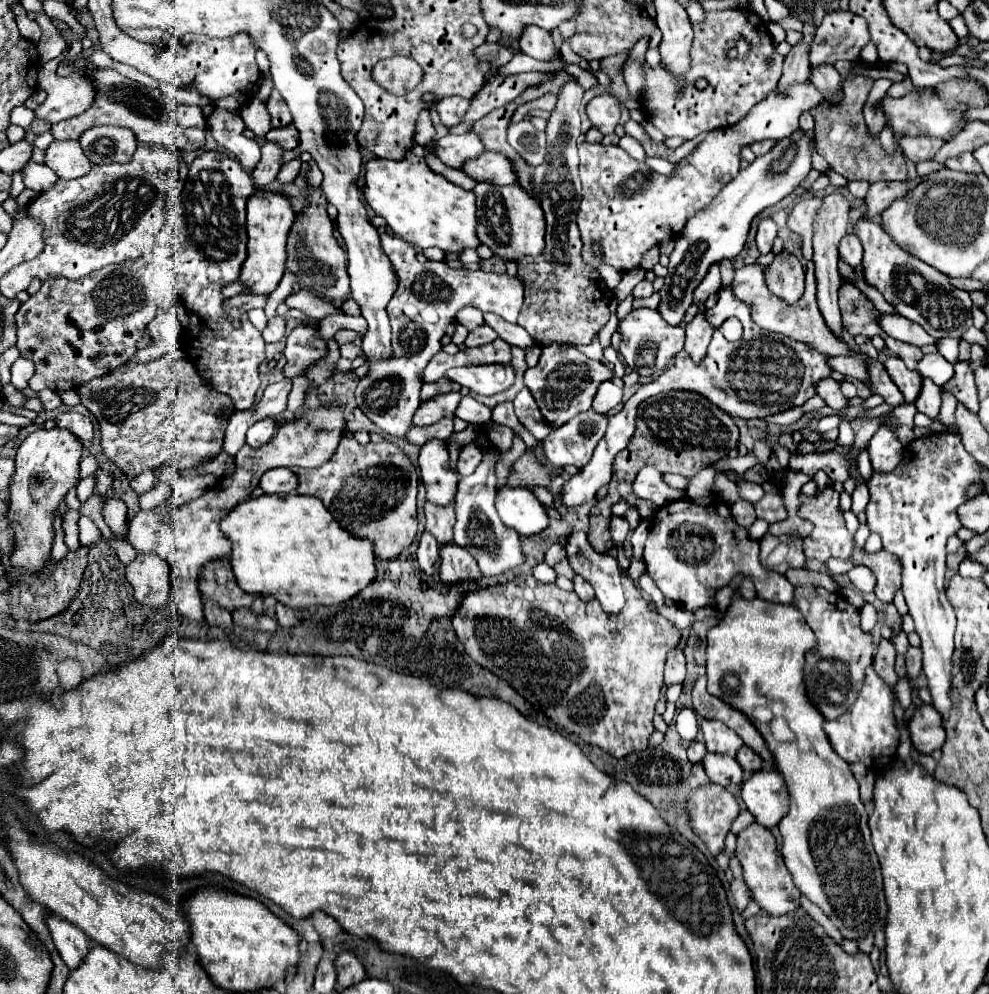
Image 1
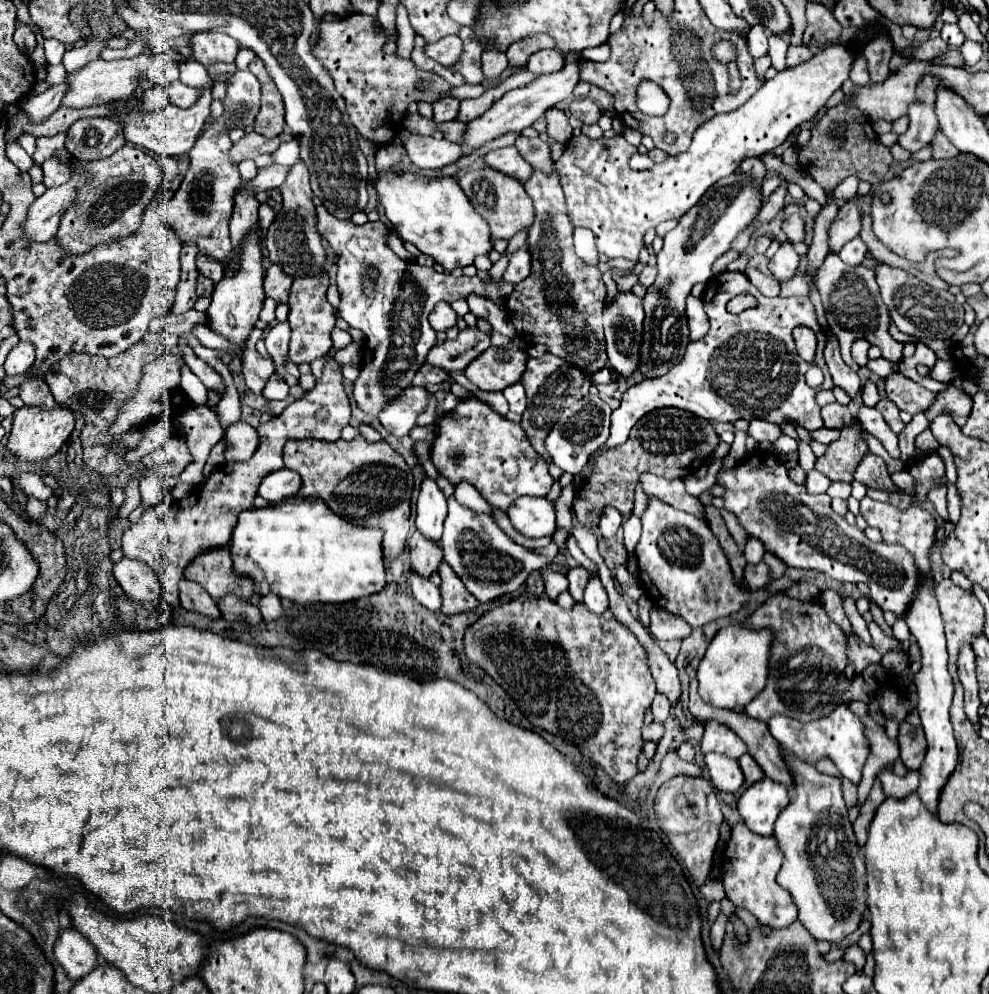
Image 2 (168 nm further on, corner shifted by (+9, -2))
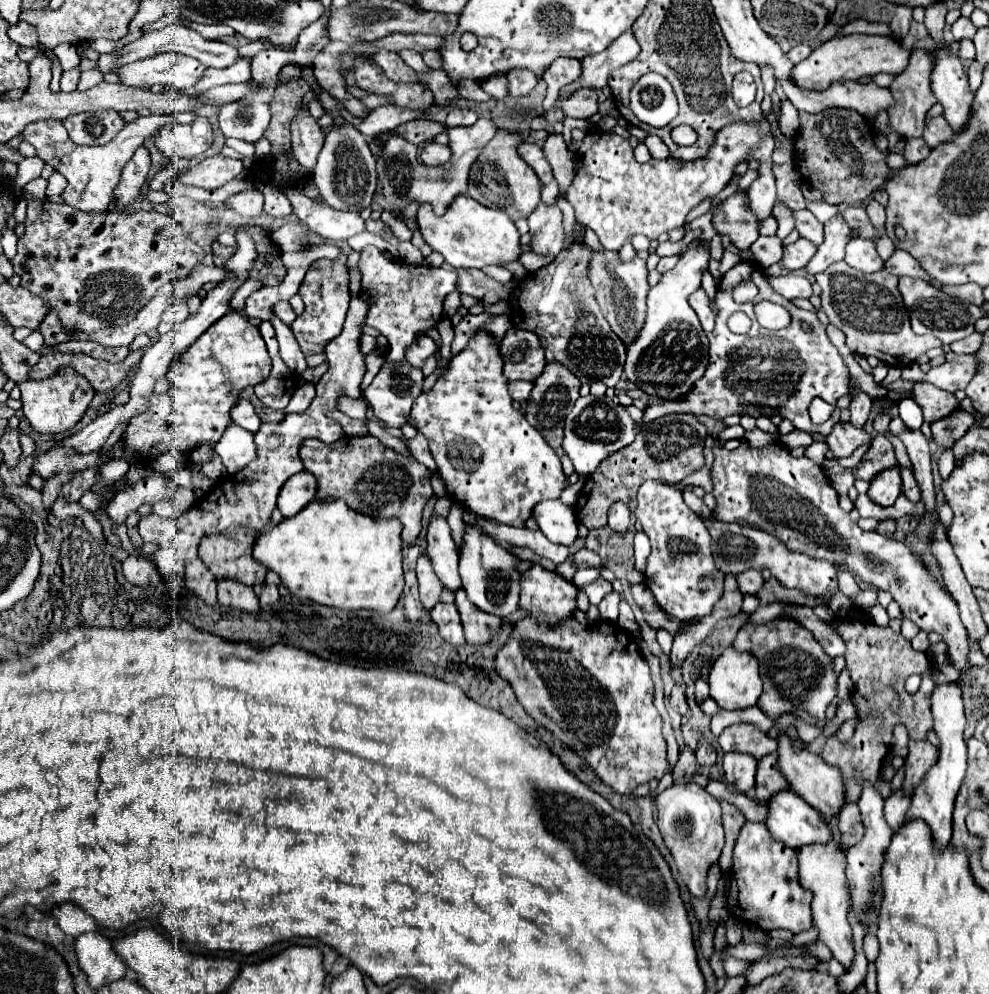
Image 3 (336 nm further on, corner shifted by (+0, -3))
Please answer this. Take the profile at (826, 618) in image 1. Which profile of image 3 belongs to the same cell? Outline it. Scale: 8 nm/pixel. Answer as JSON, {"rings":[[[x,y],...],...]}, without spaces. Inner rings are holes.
{"rings":[[[773,619],[769,623],[753,625],[747,623],[737,633],[733,647],[737,651],[747,651],[759,661],[759,673],[763,679],[763,693],[759,697],[759,709],[777,719],[783,713],[789,713],[793,707],[807,711],[815,719],[825,719],[827,705],[837,695],[837,679],[833,673],[833,659],[829,659],[817,639],[797,621]]]}

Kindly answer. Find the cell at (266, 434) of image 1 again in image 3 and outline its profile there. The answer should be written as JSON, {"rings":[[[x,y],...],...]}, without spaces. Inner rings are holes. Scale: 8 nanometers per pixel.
{"rings":[[[235,423],[229,425],[229,429],[223,433],[223,437],[213,447],[213,451],[219,455],[221,463],[227,467],[227,471],[231,475],[237,475],[253,459],[257,459],[255,443],[253,443],[253,433],[241,429]]]}

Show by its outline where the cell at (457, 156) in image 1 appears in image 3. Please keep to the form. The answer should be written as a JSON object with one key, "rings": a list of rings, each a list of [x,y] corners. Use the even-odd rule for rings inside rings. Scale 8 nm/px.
{"rings":[[[427,143],[425,149],[421,151],[421,161],[425,165],[443,165],[451,159],[451,149],[447,145],[439,145],[439,143]]]}

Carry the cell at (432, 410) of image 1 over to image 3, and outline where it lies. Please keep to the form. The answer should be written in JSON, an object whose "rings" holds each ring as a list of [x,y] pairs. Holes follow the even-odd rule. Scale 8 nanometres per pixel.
{"rings":[[[383,363],[379,373],[375,375],[373,383],[363,391],[363,395],[365,395],[367,403],[371,405],[371,409],[375,411],[375,417],[379,421],[383,421],[387,427],[399,429],[409,419],[411,405],[419,397],[421,391],[423,391],[421,369],[415,369],[409,363]]]}

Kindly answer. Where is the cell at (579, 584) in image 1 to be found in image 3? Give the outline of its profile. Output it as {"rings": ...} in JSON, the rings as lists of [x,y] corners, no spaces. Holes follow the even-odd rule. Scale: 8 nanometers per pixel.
{"rings":[[[597,579],[595,583],[587,585],[583,591],[589,595],[591,605],[599,605],[599,603],[603,601],[603,597],[605,597],[607,593],[611,593],[611,591],[613,591],[613,587],[611,587],[611,583],[609,583],[609,581],[605,581],[605,579]]]}

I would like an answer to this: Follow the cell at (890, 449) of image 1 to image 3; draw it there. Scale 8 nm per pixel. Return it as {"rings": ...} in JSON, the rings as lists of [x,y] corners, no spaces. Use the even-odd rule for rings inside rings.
{"rings":[[[887,469],[881,471],[879,475],[875,475],[875,479],[871,481],[871,487],[867,491],[869,499],[881,507],[889,507],[895,503],[895,499],[901,493],[901,477],[899,477],[899,469]]]}

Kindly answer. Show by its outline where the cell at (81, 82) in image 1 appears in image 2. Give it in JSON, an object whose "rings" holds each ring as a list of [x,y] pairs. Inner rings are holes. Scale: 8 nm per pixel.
{"rings":[[[140,54],[130,60],[114,60],[114,62],[94,60],[94,62],[88,62],[86,66],[82,66],[82,70],[76,70],[74,74],[66,74],[68,90],[66,90],[60,106],[66,106],[66,108],[100,106],[114,98],[128,98],[138,88],[140,78],[148,78],[150,82],[156,82],[160,86],[168,86],[170,82],[178,80],[178,76],[180,76],[178,62],[172,60],[168,54],[156,54],[156,56]]]}

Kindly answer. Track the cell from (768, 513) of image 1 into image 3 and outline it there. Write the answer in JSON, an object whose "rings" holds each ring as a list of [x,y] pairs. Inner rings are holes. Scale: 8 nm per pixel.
{"rings":[[[743,443],[735,451],[719,451],[719,447],[713,447],[715,461],[713,461],[713,497],[717,501],[717,507],[713,511],[715,519],[723,523],[739,523],[763,529],[777,539],[781,539],[791,551],[805,553],[813,559],[825,559],[833,565],[847,565],[855,575],[859,575],[865,583],[879,587],[881,591],[889,591],[893,599],[899,603],[903,617],[917,623],[923,631],[935,631],[945,637],[945,643],[949,647],[949,661],[951,665],[961,673],[961,685],[973,687],[973,675],[967,661],[967,629],[963,627],[959,619],[959,607],[953,601],[951,593],[941,589],[941,585],[935,581],[933,573],[923,567],[921,561],[899,541],[887,539],[875,531],[863,531],[857,523],[849,519],[849,513],[845,513],[839,507],[839,497],[833,485],[829,483],[829,477],[821,469],[821,465],[813,463],[807,457],[793,457],[785,447],[779,443],[771,443],[765,447],[751,447]]]}

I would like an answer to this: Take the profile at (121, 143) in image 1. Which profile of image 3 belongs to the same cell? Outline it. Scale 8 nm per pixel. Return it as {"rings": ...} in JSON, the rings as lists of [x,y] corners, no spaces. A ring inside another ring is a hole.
{"rings":[[[89,111],[63,119],[63,125],[77,145],[105,145],[125,125],[117,111]]]}

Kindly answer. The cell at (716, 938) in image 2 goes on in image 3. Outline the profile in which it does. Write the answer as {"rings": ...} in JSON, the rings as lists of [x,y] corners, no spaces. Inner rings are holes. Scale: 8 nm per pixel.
{"rings":[[[727,959],[727,961],[725,961],[725,971],[727,971],[729,977],[743,975],[743,973],[745,973],[745,961],[739,961],[739,959]]]}

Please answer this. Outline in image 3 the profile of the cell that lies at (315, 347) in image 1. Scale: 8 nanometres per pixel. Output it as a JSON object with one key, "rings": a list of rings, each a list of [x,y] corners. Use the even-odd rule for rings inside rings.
{"rings":[[[339,253],[337,259],[317,259],[301,287],[299,287],[299,295],[305,303],[305,311],[301,315],[297,315],[297,319],[291,325],[291,331],[303,351],[303,355],[313,355],[313,353],[323,353],[325,345],[335,339],[339,335],[339,331],[343,329],[343,321],[345,321],[345,313],[349,309],[349,273],[347,273],[347,257],[343,253]]]}

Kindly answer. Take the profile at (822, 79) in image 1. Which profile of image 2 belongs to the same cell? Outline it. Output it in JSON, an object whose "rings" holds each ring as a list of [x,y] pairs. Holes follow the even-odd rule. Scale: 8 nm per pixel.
{"rings":[[[790,46],[786,56],[786,66],[796,66],[798,62],[808,62],[812,58],[812,50],[806,46]]]}

